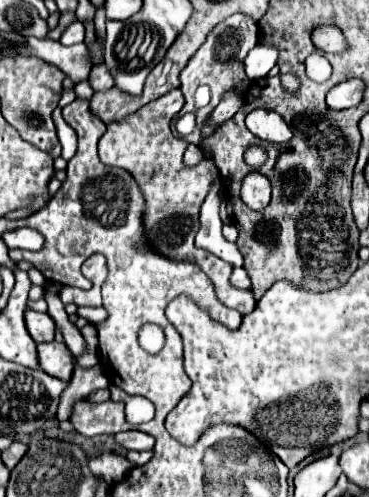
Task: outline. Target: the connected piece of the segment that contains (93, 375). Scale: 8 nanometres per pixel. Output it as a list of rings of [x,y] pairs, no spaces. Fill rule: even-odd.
[[[97,364],[97,366],[89,368],[89,370],[83,370],[83,368],[75,366],[73,378],[71,378],[69,386],[63,390],[63,396],[61,396],[57,420],[59,422],[69,420],[69,416],[71,416],[77,402],[87,400],[95,390],[103,388],[109,388],[109,378],[107,378],[101,364]]]

